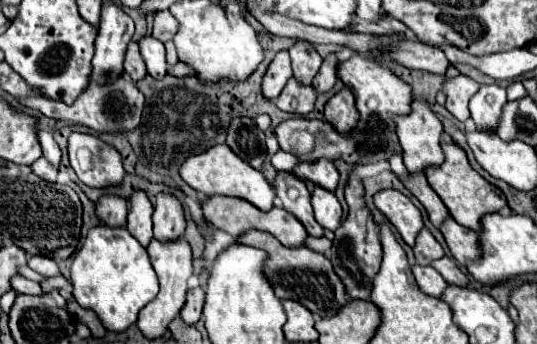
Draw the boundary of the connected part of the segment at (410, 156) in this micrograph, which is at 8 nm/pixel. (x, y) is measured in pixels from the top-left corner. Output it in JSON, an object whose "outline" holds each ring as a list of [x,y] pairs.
{"outline":[[[414,99],[410,107],[410,113],[394,117],[394,123],[404,165],[414,173],[444,161],[440,149],[440,135],[444,129],[426,99]]]}

